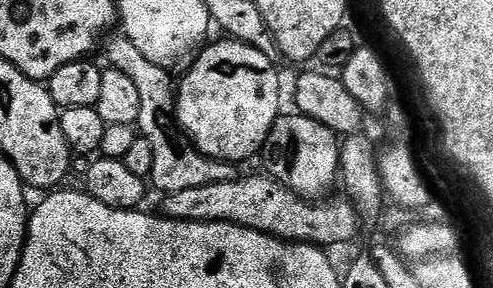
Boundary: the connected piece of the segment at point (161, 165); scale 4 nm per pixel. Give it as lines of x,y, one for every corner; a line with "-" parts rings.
122,33
113,34
107,43
107,66
118,69
118,73
126,73
126,77
130,77
130,81
134,81
134,86
138,88
138,98
142,104
138,131
143,139
150,141
154,149
151,186
155,190
157,187
164,195
173,195
182,189
194,189
198,185
214,185
218,181
230,181
237,178
238,171
233,164
221,163
219,159
203,155
201,151
197,151
192,140
185,135
180,119
176,115
178,87
174,82
173,72
154,65
154,61
149,61
137,49
134,41
130,41

